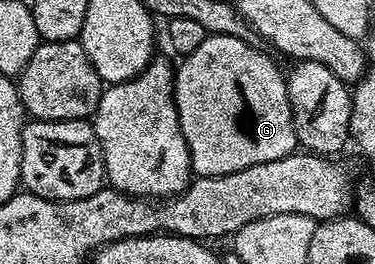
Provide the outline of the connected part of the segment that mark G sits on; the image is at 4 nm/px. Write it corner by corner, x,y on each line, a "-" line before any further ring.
207,35
206,40
196,49
196,53
185,56
179,62
182,64
177,64
174,72
174,104
178,110
178,127
184,133
184,141
188,145
188,153
190,154
190,165
195,176
227,175
228,173
236,173
240,169
248,169
252,165
264,165
268,161
276,161
295,154
296,148
299,146
298,138
294,132
292,109
286,92
284,71
282,75
281,69
264,52
257,51
258,49
255,44
245,43
242,39
236,37

